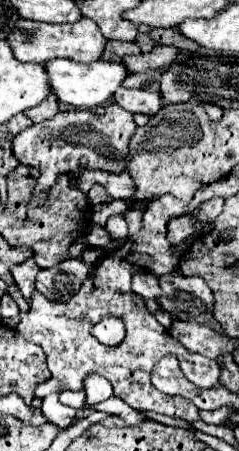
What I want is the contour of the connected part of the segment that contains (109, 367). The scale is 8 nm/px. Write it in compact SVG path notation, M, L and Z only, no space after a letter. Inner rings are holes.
M160 196L158 200L152 200L144 212L144 222L140 232L130 240L126 240L118 250L108 252L102 258L102 262L96 264L94 276L90 276L90 280L86 280L86 284L82 284L82 288L68 302L50 302L40 292L34 292L30 296L28 302L30 310L26 316L22 316L18 324L18 332L26 340L42 346L52 374L50 380L37 386L35 397L43 399L52 392L62 391L64 390L62 384L76 384L74 388L82 390L84 388L82 380L88 374L96 372L112 384L114 396L122 398L128 406L136 410L152 410L182 420L200 420L198 408L194 408L190 400L184 400L180 396L166 396L158 392L150 384L150 370L162 356L174 354L189 381L202 388L211 388L220 378L218 362L186 352L182 344L170 340L170 336L166 336L166 328L160 326L156 318L146 310L144 298L136 296L130 288L132 276L138 273L138 270L152 272L156 276L160 276L162 272L176 270L180 256L170 250L172 244L166 240L166 220L180 216L184 208L186 204L178 204L178 200L174 200L172 196ZM102 316L118 316L124 320L128 336L124 338L122 344L104 346L88 334L88 330Z

